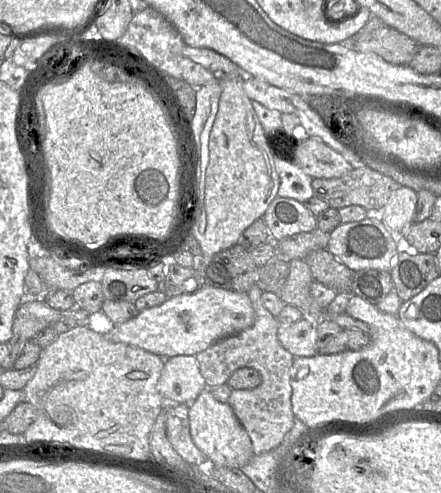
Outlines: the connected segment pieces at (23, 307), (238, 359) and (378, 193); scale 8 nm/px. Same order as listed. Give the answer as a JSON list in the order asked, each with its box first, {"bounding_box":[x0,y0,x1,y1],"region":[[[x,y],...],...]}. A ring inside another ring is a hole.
[{"bounding_box":[1,297,89,370],"region":[[[26,297],[16,311],[12,337],[8,342],[9,355],[1,364],[3,370],[13,369],[13,365],[25,343],[51,323],[61,319],[73,319],[76,326],[87,326],[89,313],[76,305],[67,310],[57,310],[46,305],[41,297]]]},{"bounding_box":[196,284,294,455],"region":[[[256,284],[247,292],[255,313],[250,327],[236,335],[219,340],[196,355],[207,388],[227,383],[230,376],[243,367],[253,368],[261,375],[262,382],[258,387],[233,389],[228,400],[228,404],[251,439],[254,455],[261,455],[278,447],[294,426],[290,385],[290,368],[294,356],[280,344],[277,337],[279,322],[263,306],[261,294],[262,291]]]},{"bounding_box":[311,166,402,213],"region":[[[368,166],[352,169],[339,178],[314,178],[311,185],[313,195],[324,200],[330,208],[340,209],[350,205],[357,205],[363,207],[369,213],[379,212],[387,203],[391,193],[402,187],[390,177]]]}]

